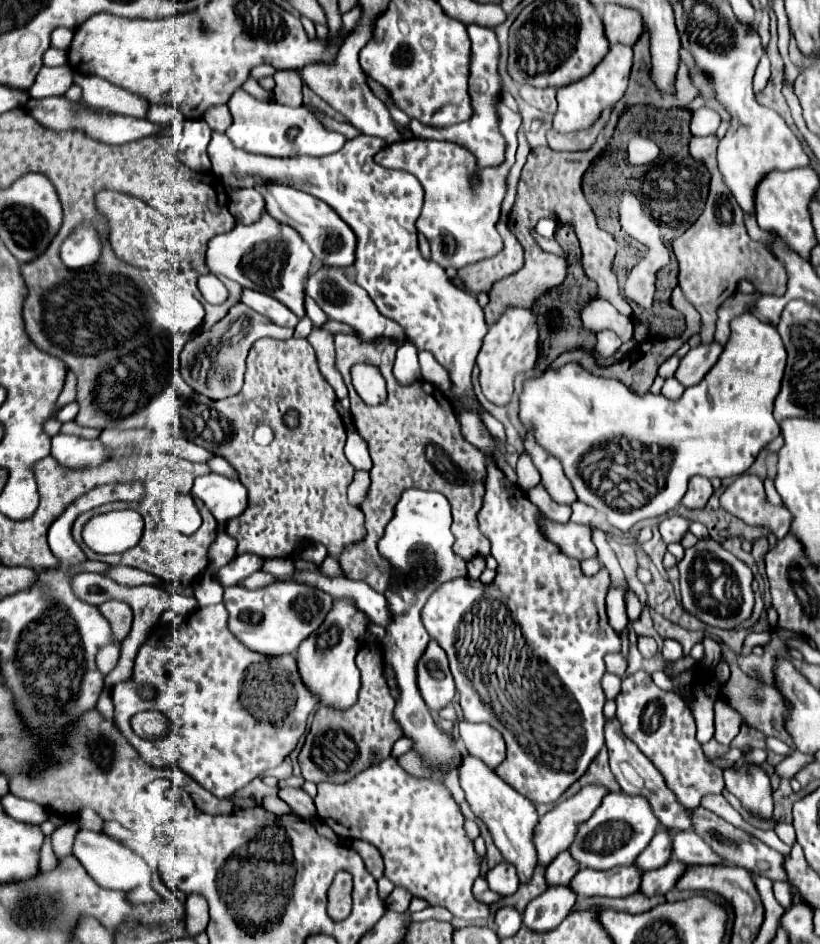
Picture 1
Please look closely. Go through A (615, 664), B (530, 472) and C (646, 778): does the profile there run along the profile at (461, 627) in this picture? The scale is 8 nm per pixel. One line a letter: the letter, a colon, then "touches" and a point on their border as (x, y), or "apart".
A: touches (604, 659)
B: touches (520, 488)
C: touches (603, 733)

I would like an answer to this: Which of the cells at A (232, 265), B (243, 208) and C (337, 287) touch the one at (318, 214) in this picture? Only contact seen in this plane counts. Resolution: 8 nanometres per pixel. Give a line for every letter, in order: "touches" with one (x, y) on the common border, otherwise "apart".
A: touches (295, 230)
B: touches (262, 197)
C: touches (334, 265)

